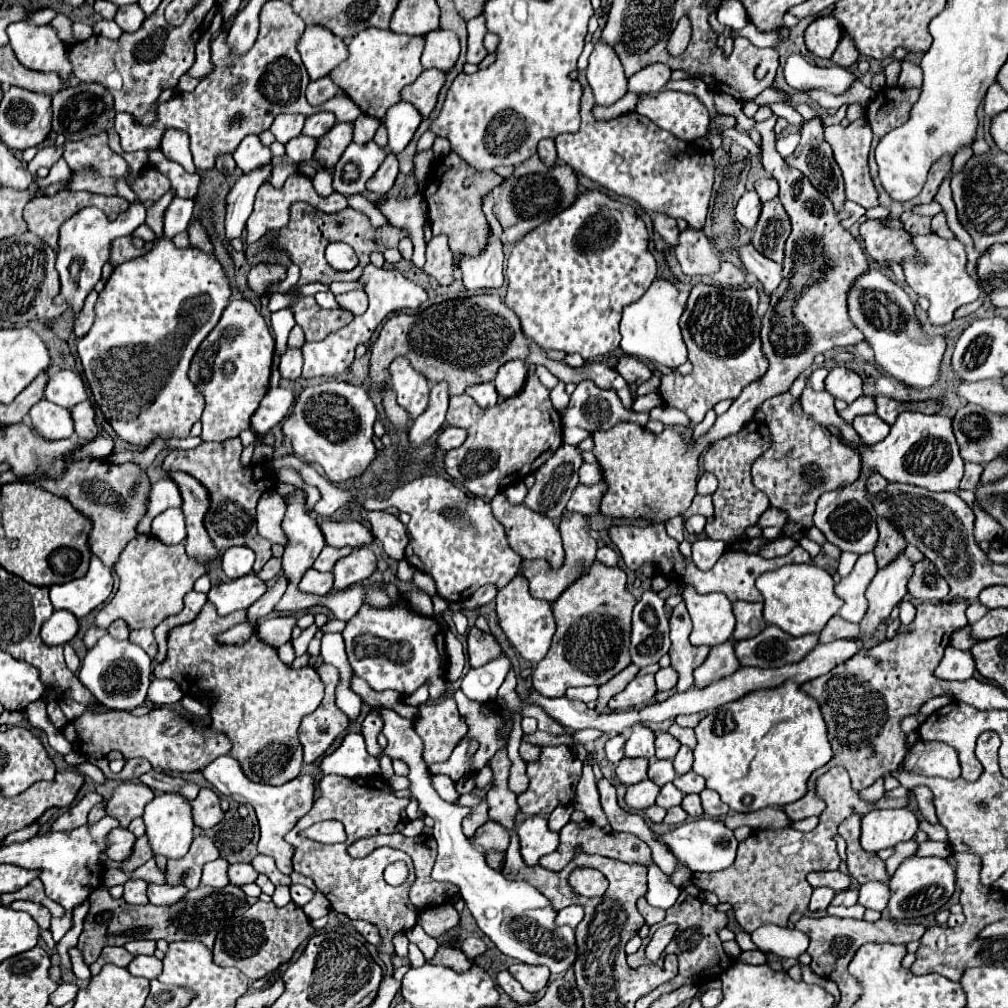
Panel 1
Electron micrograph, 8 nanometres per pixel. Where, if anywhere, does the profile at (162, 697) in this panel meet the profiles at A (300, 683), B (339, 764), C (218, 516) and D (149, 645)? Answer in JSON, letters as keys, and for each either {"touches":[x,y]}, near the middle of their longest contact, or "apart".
{"A":{"touches":[170,680]},"B":"apart","C":"apart","D":"apart"}

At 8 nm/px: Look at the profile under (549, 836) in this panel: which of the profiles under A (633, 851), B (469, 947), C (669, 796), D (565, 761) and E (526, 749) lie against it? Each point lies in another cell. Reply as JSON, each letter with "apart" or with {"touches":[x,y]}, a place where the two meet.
{"A":{"touches":[552,851]},"B":"apart","C":"apart","D":{"touches":[537,814]},"E":"apart"}

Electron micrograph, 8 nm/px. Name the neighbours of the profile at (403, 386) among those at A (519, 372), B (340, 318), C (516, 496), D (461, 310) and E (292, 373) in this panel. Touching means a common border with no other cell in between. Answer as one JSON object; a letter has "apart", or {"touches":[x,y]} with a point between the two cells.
{"A":"apart","B":"apart","C":"apart","D":{"touches":[392,387]},"E":"apart"}

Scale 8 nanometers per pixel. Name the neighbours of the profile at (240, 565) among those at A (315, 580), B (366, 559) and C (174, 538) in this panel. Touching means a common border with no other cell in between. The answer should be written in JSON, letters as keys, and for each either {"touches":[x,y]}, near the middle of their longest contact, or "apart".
{"A":"apart","B":"apart","C":"apart"}

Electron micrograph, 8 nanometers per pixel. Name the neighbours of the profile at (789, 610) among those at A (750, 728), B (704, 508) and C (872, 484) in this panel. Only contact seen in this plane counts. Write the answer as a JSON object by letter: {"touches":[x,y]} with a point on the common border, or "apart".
{"A":"apart","B":"apart","C":"apart"}

